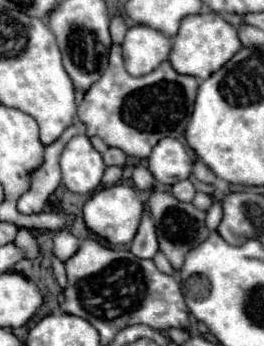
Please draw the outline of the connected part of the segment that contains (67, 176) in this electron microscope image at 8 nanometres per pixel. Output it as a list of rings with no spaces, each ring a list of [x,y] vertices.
[[[75,135],[61,153],[63,185],[73,193],[93,193],[103,177],[105,163],[87,135]]]

